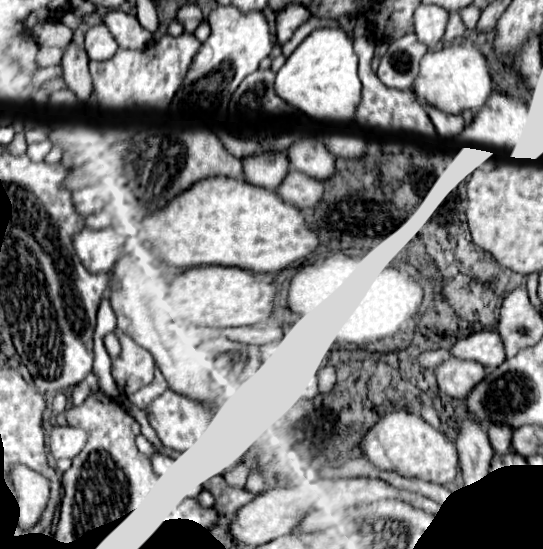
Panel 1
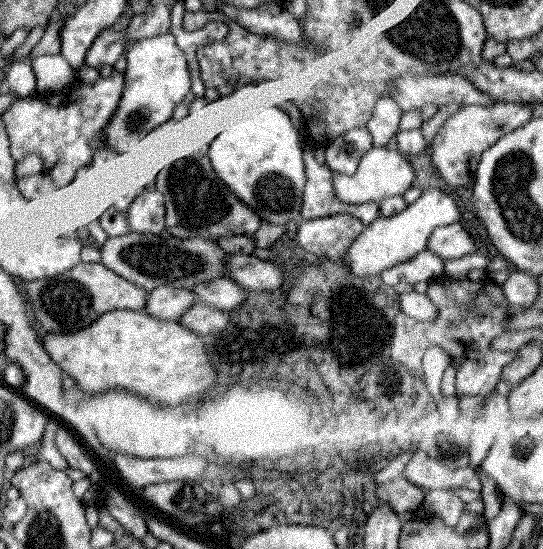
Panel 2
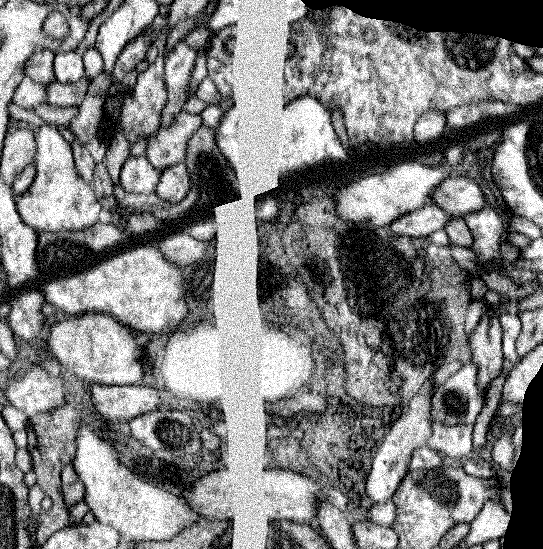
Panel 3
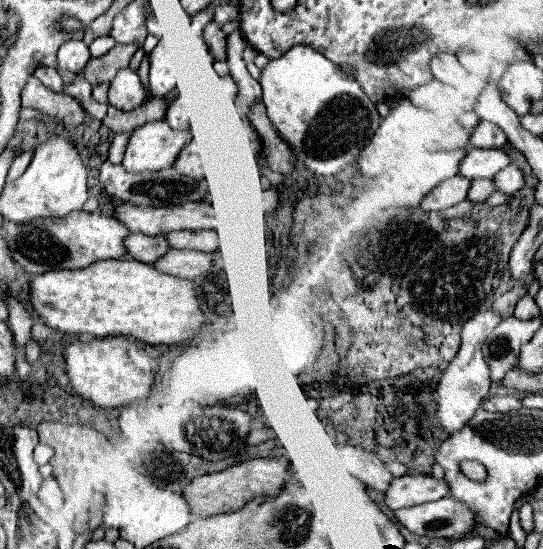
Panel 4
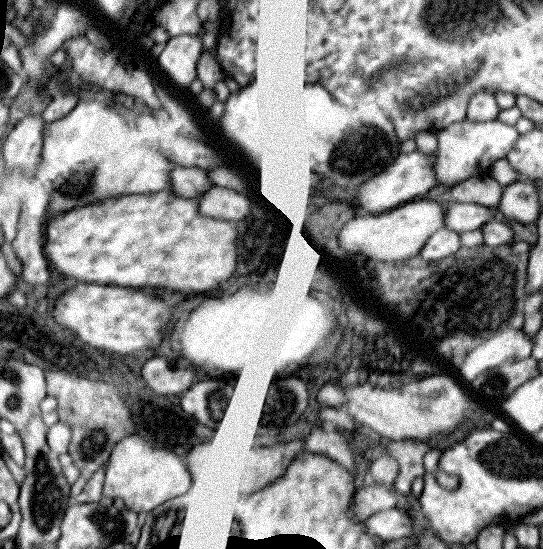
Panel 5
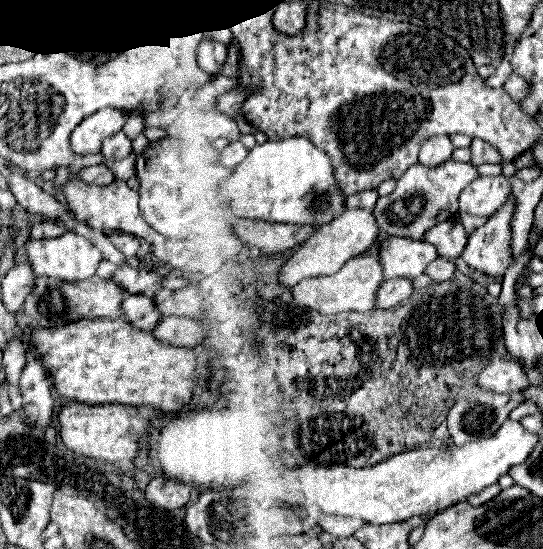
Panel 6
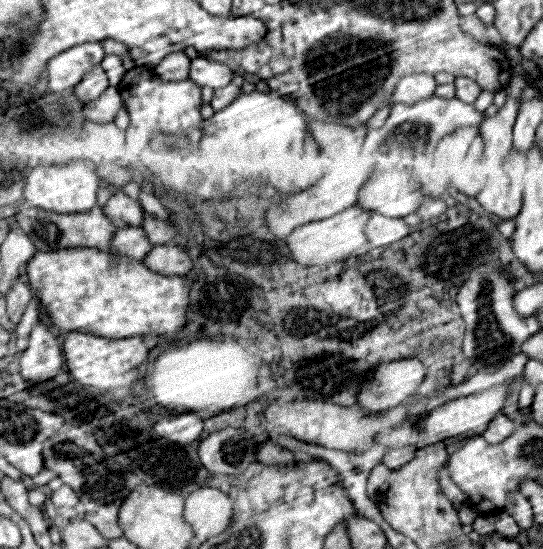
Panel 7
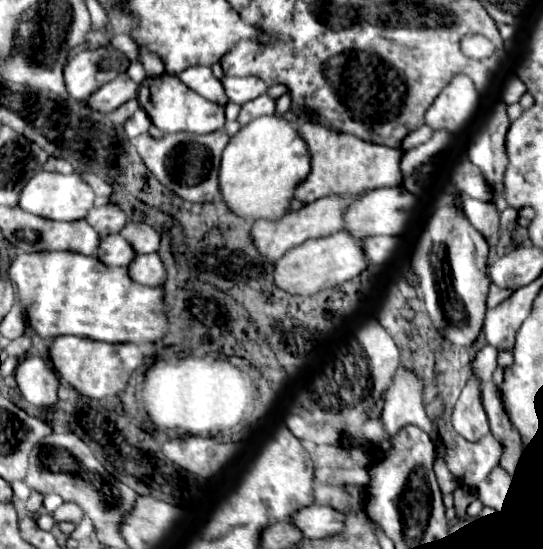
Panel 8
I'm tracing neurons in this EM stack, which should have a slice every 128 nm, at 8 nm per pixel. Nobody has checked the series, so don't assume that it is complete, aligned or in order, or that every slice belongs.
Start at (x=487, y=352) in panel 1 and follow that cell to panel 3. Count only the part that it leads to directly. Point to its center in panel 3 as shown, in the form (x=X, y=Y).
(x=457, y=443)

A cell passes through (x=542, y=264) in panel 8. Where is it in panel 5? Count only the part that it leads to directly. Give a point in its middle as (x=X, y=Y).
(x=508, y=346)

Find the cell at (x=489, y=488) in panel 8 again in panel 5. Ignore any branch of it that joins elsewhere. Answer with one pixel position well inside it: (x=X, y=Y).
(x=528, y=536)

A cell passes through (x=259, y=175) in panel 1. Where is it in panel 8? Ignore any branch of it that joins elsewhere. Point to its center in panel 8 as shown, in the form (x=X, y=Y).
(x=114, y=252)

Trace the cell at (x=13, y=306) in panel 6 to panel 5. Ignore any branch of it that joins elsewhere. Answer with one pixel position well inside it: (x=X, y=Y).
(x=22, y=149)

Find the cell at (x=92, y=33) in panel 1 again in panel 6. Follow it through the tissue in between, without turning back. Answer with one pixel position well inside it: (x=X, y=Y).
(x=88, y=137)

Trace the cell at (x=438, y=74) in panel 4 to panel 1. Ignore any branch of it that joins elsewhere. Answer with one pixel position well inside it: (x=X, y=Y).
(x=430, y=22)

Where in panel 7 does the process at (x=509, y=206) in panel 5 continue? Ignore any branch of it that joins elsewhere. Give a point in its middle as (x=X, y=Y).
(x=504, y=193)

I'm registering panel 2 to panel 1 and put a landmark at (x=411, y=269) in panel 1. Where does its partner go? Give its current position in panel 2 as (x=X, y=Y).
(x=322, y=393)

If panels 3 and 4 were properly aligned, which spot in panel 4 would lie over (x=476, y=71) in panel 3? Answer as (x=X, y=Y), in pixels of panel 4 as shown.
(x=489, y=6)

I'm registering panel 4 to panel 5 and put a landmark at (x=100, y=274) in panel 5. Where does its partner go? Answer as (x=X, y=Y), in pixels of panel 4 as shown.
(x=75, y=327)

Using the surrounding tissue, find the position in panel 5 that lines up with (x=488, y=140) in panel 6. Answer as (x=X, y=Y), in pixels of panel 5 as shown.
(x=536, y=101)

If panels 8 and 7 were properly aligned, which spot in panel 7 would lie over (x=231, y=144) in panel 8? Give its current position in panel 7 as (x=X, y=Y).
(x=204, y=135)

